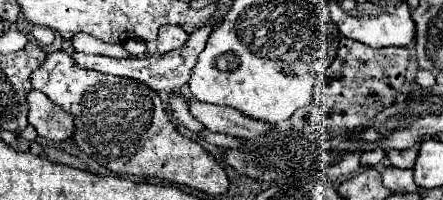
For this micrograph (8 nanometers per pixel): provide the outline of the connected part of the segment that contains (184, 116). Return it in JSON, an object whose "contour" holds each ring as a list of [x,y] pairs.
{"contour":[[[171,94],[169,101],[169,107],[173,112],[173,117],[175,120],[180,124],[183,124],[194,133],[204,130],[204,126],[200,122],[196,121],[196,119],[194,119],[190,114],[187,103],[184,99],[176,96],[178,95]]]}

